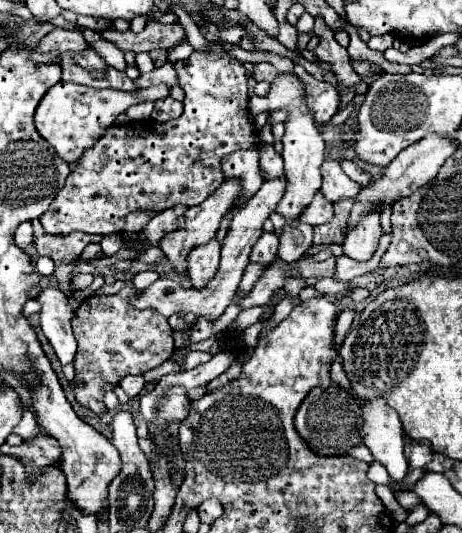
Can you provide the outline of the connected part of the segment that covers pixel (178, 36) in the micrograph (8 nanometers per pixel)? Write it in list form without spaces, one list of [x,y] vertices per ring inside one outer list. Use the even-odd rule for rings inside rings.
[[[154,19],[147,22],[145,29],[136,35],[132,31],[116,31],[106,29],[100,31],[100,37],[114,43],[122,51],[134,51],[134,53],[148,53],[152,49],[170,49],[172,45],[184,41],[186,33],[182,31],[182,25],[162,25]]]

